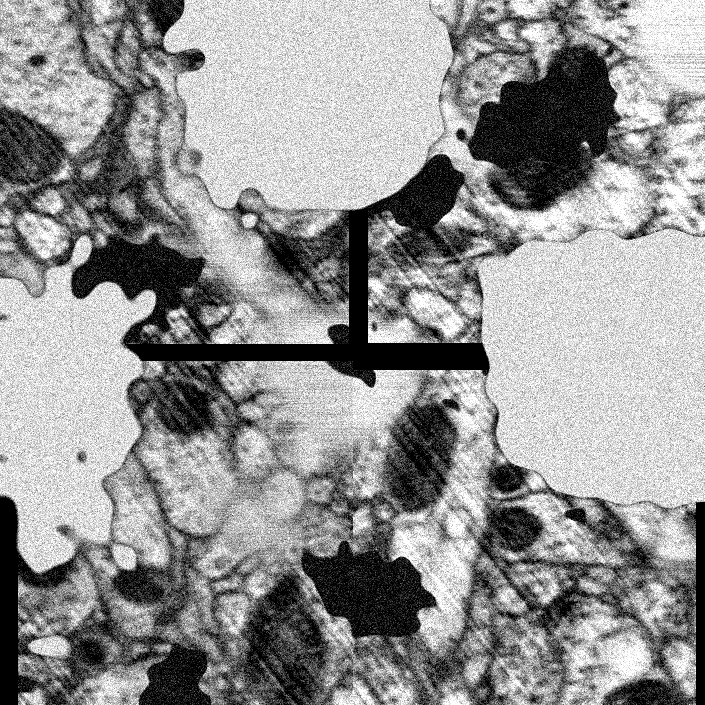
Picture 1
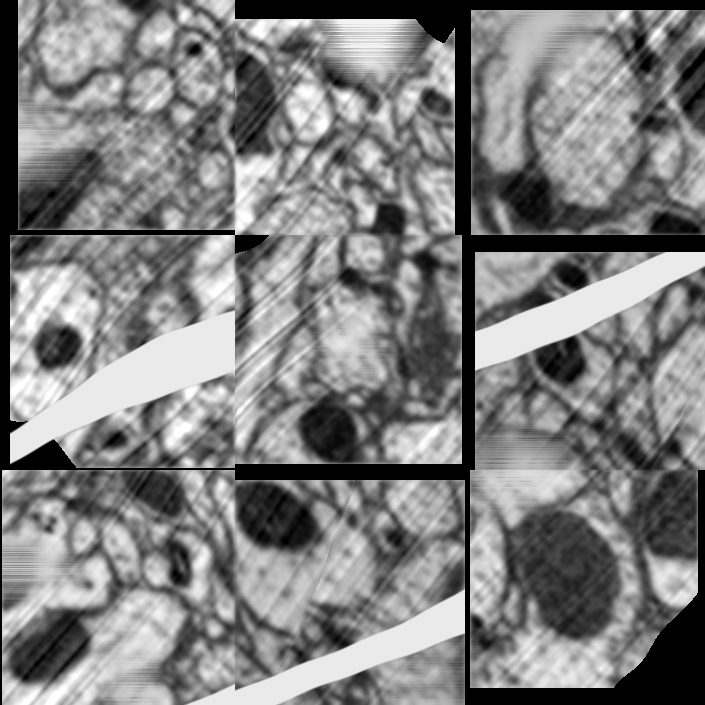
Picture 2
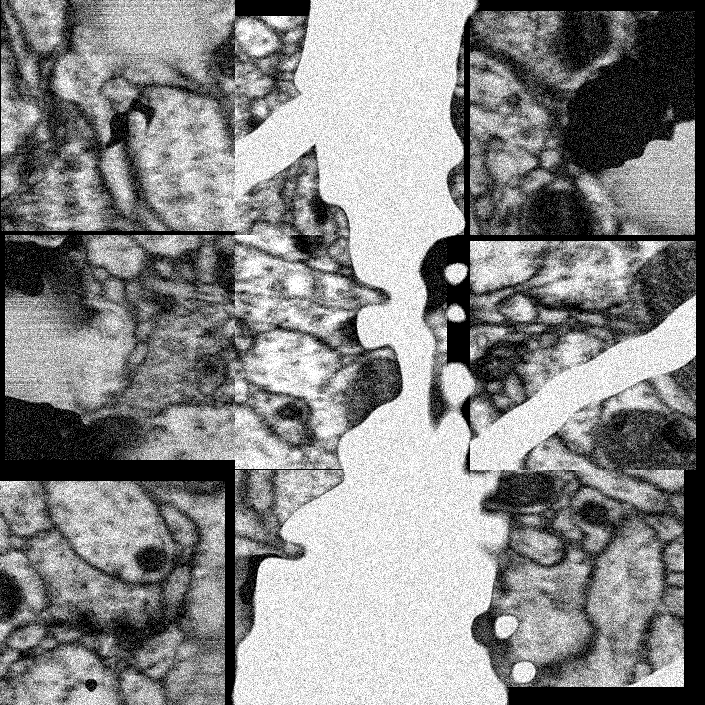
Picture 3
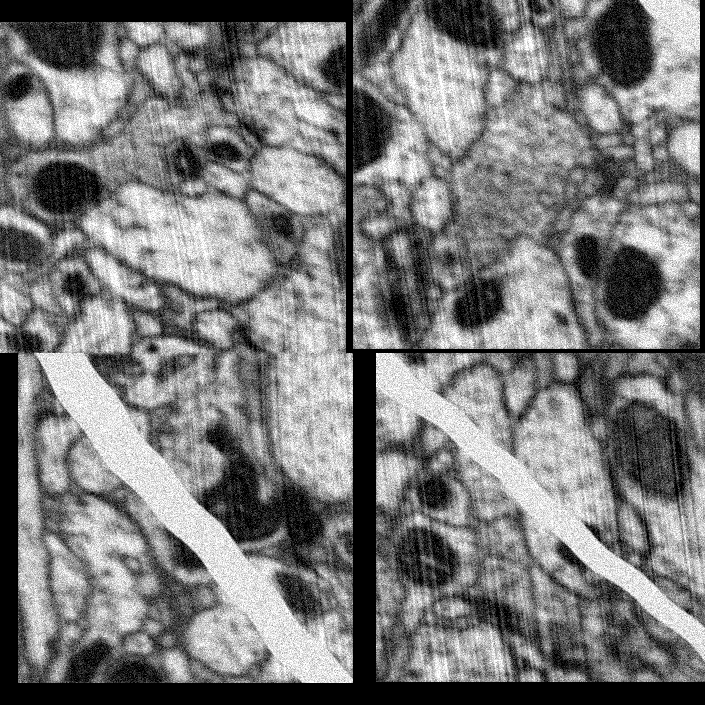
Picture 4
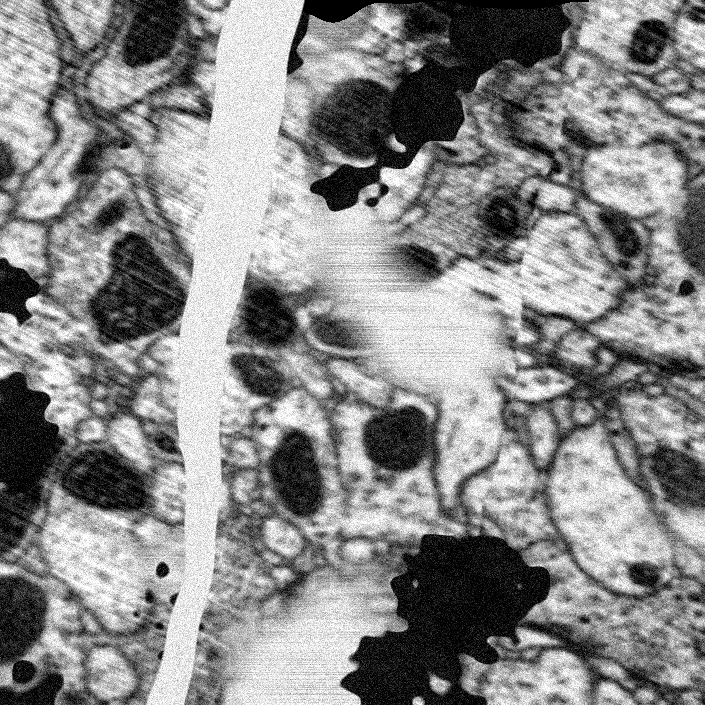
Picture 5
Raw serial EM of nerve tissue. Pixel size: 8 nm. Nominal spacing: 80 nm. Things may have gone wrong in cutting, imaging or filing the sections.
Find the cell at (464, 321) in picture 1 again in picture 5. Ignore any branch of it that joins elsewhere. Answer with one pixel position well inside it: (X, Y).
(376, 391)

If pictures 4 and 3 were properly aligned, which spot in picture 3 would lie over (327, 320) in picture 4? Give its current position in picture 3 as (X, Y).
(612, 246)

